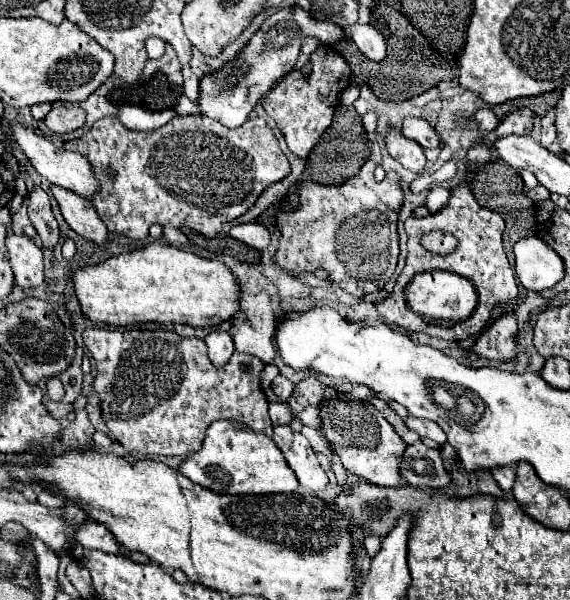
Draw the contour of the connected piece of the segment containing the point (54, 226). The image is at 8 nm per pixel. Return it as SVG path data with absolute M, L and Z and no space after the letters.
M34 187L28 195L28 217L44 241L44 247L54 247L58 243L58 223L50 209L50 197L42 187Z

